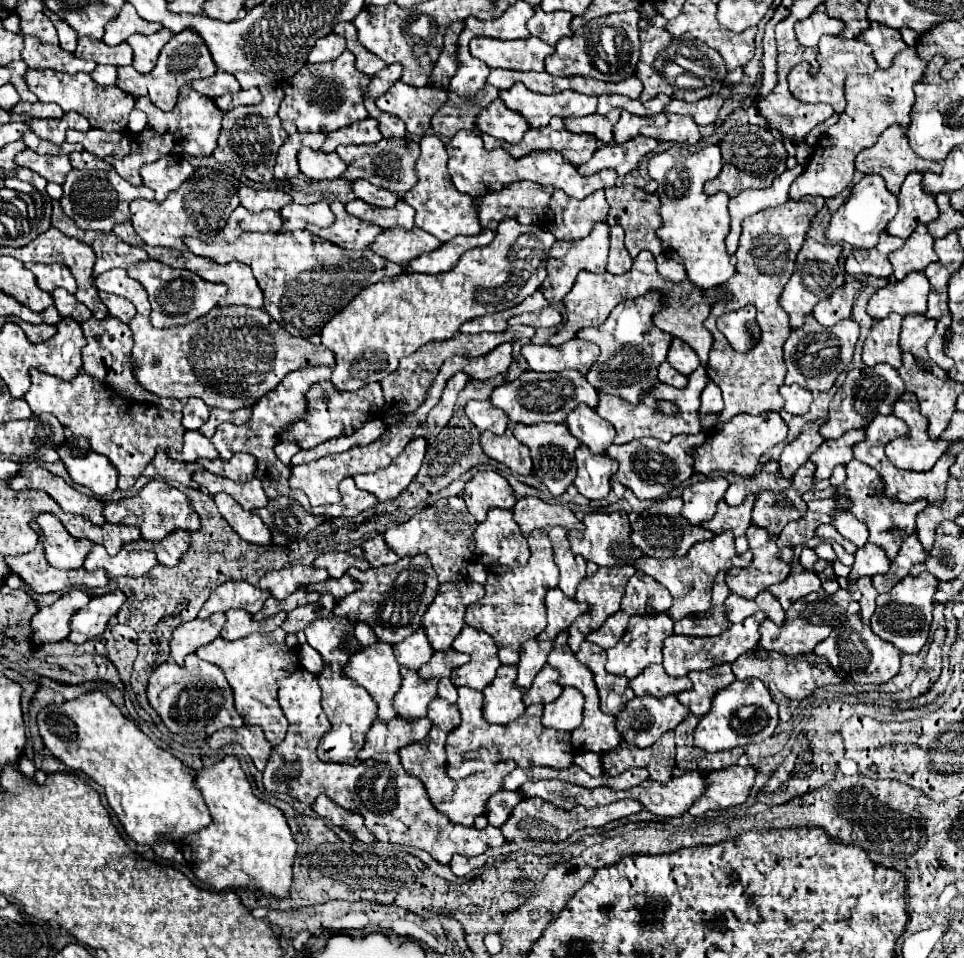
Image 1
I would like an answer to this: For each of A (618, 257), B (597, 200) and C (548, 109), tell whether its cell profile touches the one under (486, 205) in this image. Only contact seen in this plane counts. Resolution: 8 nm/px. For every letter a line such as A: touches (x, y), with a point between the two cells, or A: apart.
A: apart
B: touches (548, 205)
C: apart

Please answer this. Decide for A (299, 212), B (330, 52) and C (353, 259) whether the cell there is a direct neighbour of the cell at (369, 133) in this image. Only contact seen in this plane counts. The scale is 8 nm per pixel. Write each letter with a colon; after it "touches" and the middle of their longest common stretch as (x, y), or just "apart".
A: apart
B: apart
C: apart

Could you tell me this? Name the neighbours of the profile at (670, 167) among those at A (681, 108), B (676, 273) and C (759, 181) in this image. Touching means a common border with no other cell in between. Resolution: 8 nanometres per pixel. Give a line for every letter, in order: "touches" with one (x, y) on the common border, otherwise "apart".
A: apart
B: touches (677, 262)
C: touches (716, 176)

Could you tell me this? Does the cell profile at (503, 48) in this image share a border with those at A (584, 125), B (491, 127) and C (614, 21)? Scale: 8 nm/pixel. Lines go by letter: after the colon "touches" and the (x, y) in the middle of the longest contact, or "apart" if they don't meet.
A: apart
B: apart
C: touches (547, 55)

